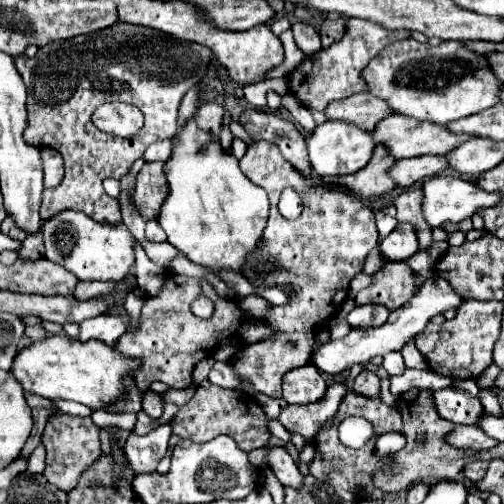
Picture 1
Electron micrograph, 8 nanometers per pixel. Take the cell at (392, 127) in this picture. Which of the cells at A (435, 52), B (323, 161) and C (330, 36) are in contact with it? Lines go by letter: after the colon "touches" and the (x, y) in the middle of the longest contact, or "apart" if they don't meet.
A: touches (420, 119)
B: touches (374, 138)
C: apart

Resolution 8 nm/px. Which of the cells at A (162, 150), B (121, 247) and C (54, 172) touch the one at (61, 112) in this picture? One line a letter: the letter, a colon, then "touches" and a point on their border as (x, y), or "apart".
A: touches (153, 143)
B: touches (82, 213)
C: touches (62, 161)

